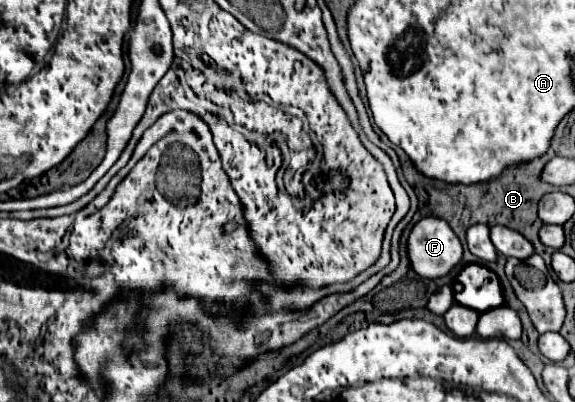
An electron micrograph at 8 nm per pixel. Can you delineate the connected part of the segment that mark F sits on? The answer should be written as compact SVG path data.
M424 217L410 231L408 259L420 277L444 277L462 259L462 243L444 219Z

